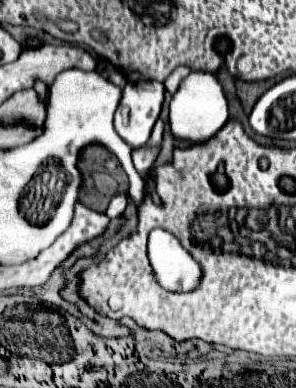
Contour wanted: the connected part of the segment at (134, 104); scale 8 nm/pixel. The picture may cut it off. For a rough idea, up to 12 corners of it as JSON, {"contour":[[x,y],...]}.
{"contour":[[155,80],[127,82],[115,130],[141,148],[165,98]]}

